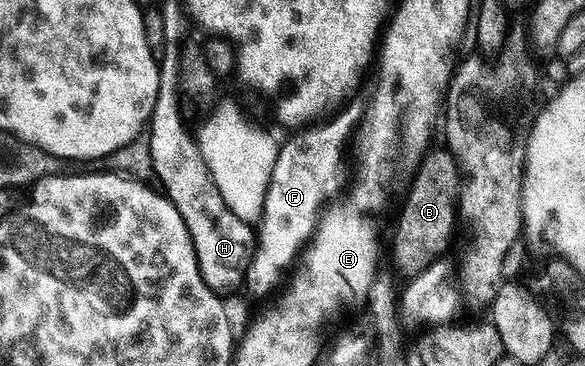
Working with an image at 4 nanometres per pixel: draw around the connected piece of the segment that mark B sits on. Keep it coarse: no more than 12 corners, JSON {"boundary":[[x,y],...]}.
{"boundary":[[429,150],[392,237],[397,276],[422,273],[456,231],[462,176]]}

